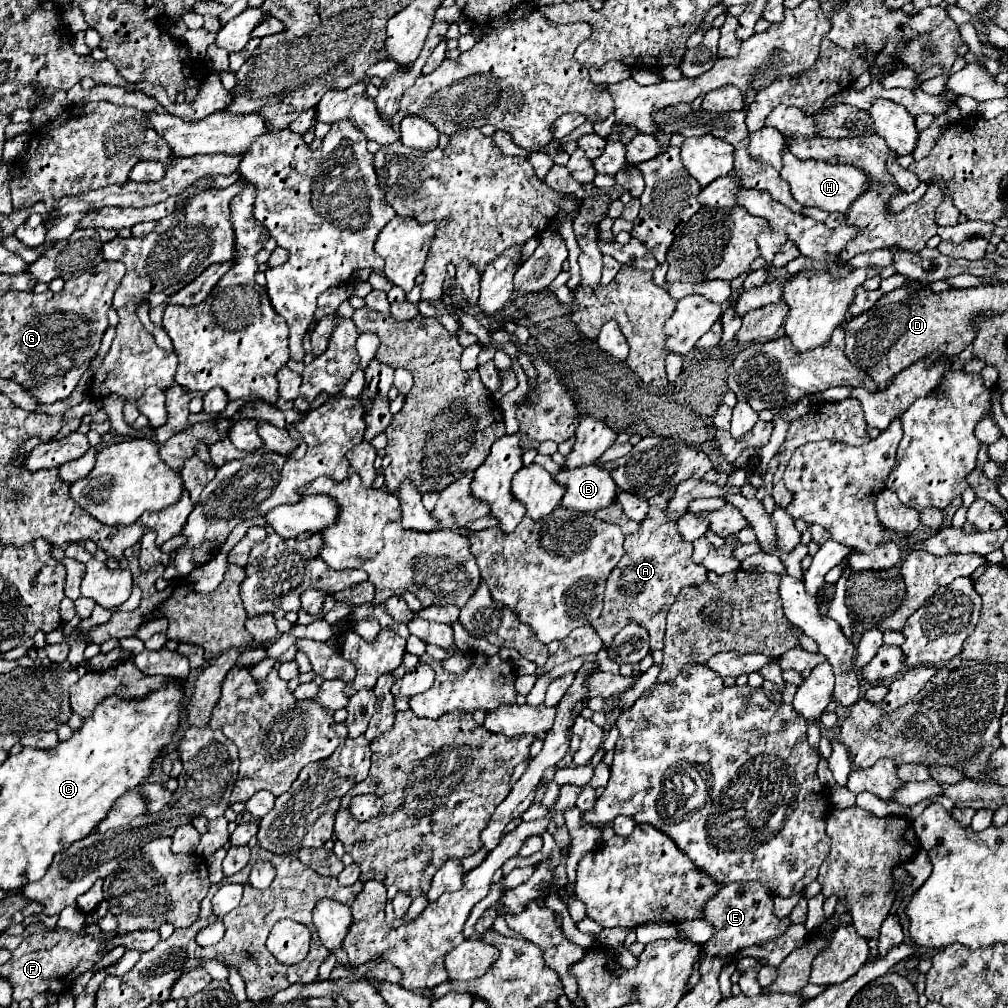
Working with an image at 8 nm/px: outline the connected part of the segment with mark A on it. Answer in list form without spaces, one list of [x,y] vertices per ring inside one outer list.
[[[664,490],[662,494],[650,500],[648,516],[642,522],[620,518],[620,528],[624,532],[624,556],[618,566],[612,570],[606,582],[604,592],[604,610],[598,620],[592,622],[606,646],[610,646],[614,634],[628,622],[634,620],[640,626],[648,628],[650,648],[660,650],[664,644],[664,626],[666,614],[674,604],[682,588],[694,588],[706,582],[706,568],[692,562],[692,544],[682,542],[678,536],[676,522],[666,518],[666,502],[674,490]]]

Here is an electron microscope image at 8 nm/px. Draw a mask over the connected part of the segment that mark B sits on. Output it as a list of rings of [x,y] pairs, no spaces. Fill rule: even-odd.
[[[596,464],[576,470],[560,470],[554,474],[554,480],[566,488],[562,506],[586,514],[594,514],[596,510],[610,506],[618,494],[610,472]]]

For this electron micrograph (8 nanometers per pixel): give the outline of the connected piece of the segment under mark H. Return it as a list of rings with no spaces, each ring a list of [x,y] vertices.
[[[786,146],[782,152],[782,170],[780,170],[780,178],[786,180],[790,184],[792,196],[796,202],[804,204],[804,206],[818,206],[822,210],[828,212],[848,212],[848,206],[868,188],[868,178],[862,170],[854,168],[854,166],[844,166],[844,164],[828,164],[822,160],[802,160],[796,158],[794,154],[790,154],[790,148]]]

